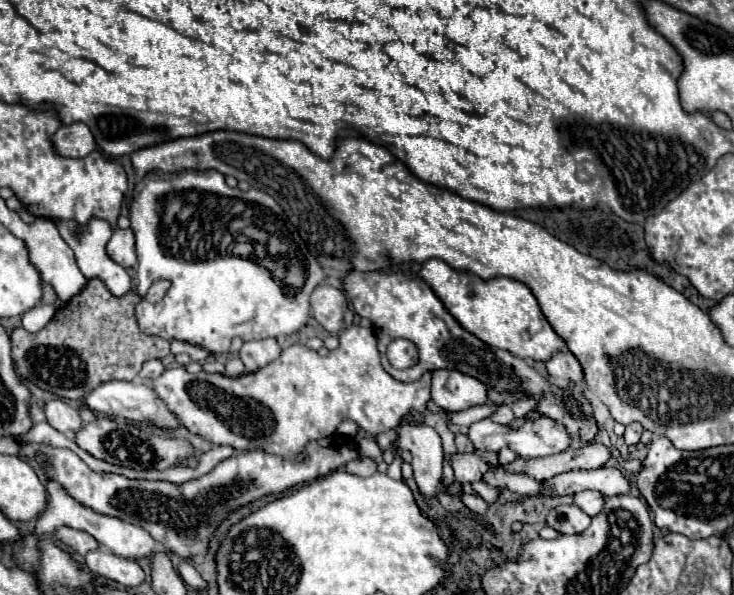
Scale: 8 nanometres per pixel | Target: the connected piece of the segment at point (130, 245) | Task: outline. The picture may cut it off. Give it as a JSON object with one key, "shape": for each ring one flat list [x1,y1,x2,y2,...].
{"shape":[[115,229,109,243,107,243,109,257,119,263,121,267,135,267,137,253,135,253,135,235,131,229]]}

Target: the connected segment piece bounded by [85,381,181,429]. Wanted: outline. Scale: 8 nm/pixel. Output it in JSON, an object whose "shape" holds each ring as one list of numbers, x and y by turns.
{"shape":[[107,381,103,385,99,385,87,399,85,399,87,407,103,413,103,415,115,415,115,417,125,417,131,421,151,421,153,425,161,427,161,429,177,429,181,427,181,421,177,419,177,415,173,415,173,411,169,411,169,407,165,407,165,403,161,403,161,397,153,391,151,385,145,383,129,383,129,381]]}

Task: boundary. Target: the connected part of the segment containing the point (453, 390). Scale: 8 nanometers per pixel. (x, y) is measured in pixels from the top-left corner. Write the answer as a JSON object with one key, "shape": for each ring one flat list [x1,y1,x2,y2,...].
{"shape":[[451,369,433,371,431,399,445,411,457,413,475,405,487,403,489,387,471,375]]}

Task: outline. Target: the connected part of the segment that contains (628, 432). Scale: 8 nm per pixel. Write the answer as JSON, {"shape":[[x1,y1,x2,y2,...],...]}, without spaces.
{"shape":[[631,423,631,425,625,427,625,435,623,435,623,439,625,439,627,445,635,445,635,443,639,443,641,433,643,433,643,427,641,427,639,423]]}

